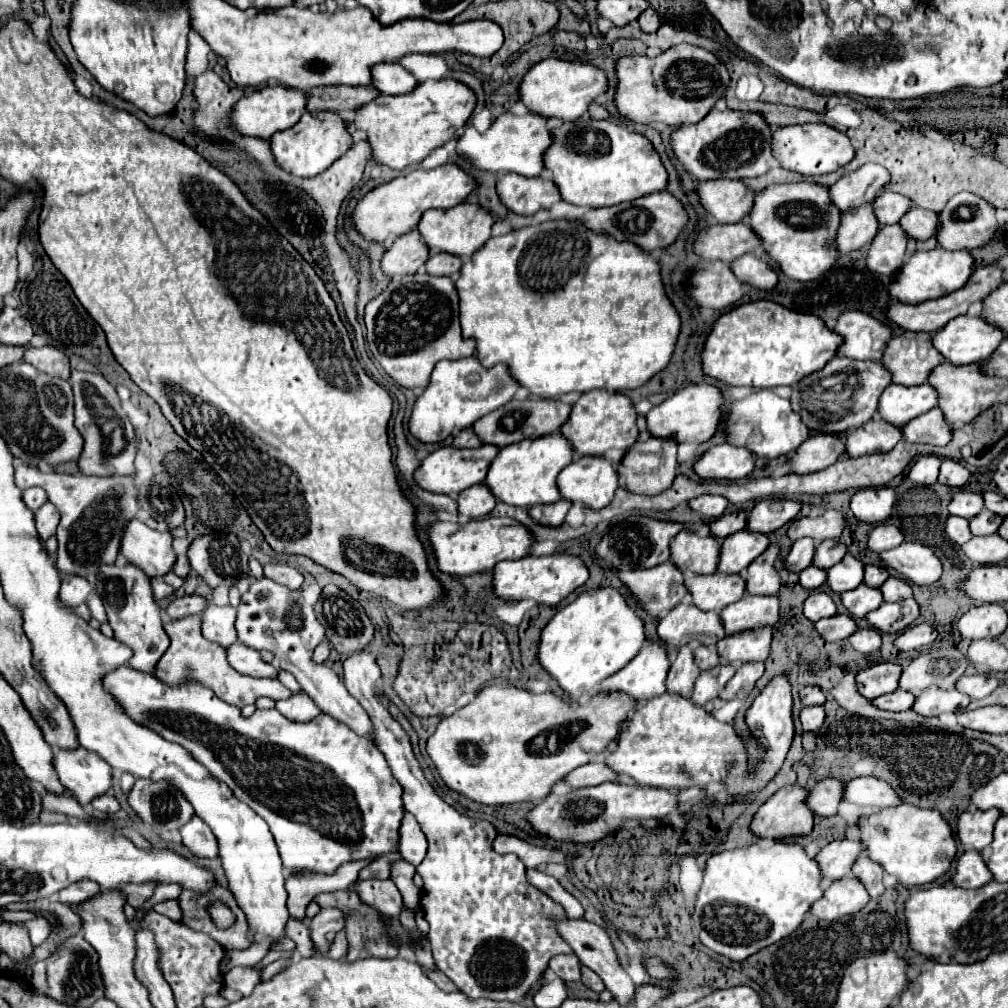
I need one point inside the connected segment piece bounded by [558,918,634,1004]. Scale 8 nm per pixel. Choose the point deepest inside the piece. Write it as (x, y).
(591, 944)

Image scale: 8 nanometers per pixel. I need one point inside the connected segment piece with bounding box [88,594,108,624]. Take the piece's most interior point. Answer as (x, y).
(96, 609)

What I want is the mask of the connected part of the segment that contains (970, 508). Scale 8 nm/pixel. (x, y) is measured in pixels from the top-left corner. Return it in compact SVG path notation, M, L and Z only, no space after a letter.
M958 492L948 510L950 514L954 516L962 516L962 518L974 518L976 514L980 514L984 508L984 500L982 500L982 494L980 492Z

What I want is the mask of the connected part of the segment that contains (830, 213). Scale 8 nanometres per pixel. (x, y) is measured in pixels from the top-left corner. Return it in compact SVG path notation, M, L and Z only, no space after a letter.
M814 182L772 184L756 194L754 208L746 222L760 234L762 248L776 260L782 272L794 280L816 280L824 276L840 258L834 238L842 212L828 198L828 186Z

